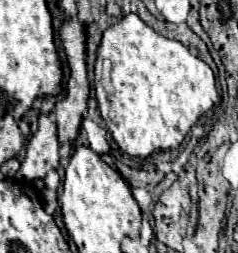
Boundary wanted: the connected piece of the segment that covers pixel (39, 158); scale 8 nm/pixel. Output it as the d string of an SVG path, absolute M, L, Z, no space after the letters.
M49 115L39 117L39 131L27 145L27 155L17 171L17 181L45 179L51 169L59 167L59 141L55 135L55 123Z

